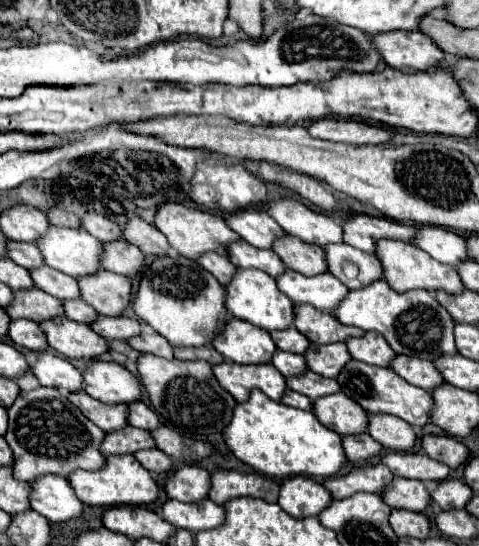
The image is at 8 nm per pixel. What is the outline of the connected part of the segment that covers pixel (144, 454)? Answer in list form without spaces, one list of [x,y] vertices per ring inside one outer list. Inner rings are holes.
[[[140,450],[140,452],[136,452],[134,454],[136,456],[136,460],[148,470],[148,472],[152,472],[152,474],[156,474],[156,476],[164,476],[164,474],[170,474],[172,470],[174,470],[174,464],[172,464],[172,460],[162,452],[162,450]]]

